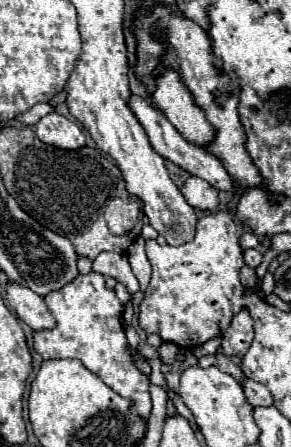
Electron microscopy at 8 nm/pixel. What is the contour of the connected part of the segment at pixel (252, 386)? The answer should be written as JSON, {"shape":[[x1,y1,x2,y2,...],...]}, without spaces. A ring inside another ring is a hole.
{"shape":[[245,377,243,383,241,383,241,387,243,387,243,393,245,393,247,401,249,401,253,407,259,407,259,405,269,407,269,405,273,405,273,397,271,397,271,393,269,393,269,389,267,389,265,385,255,383,253,379,247,379,247,377]]}

